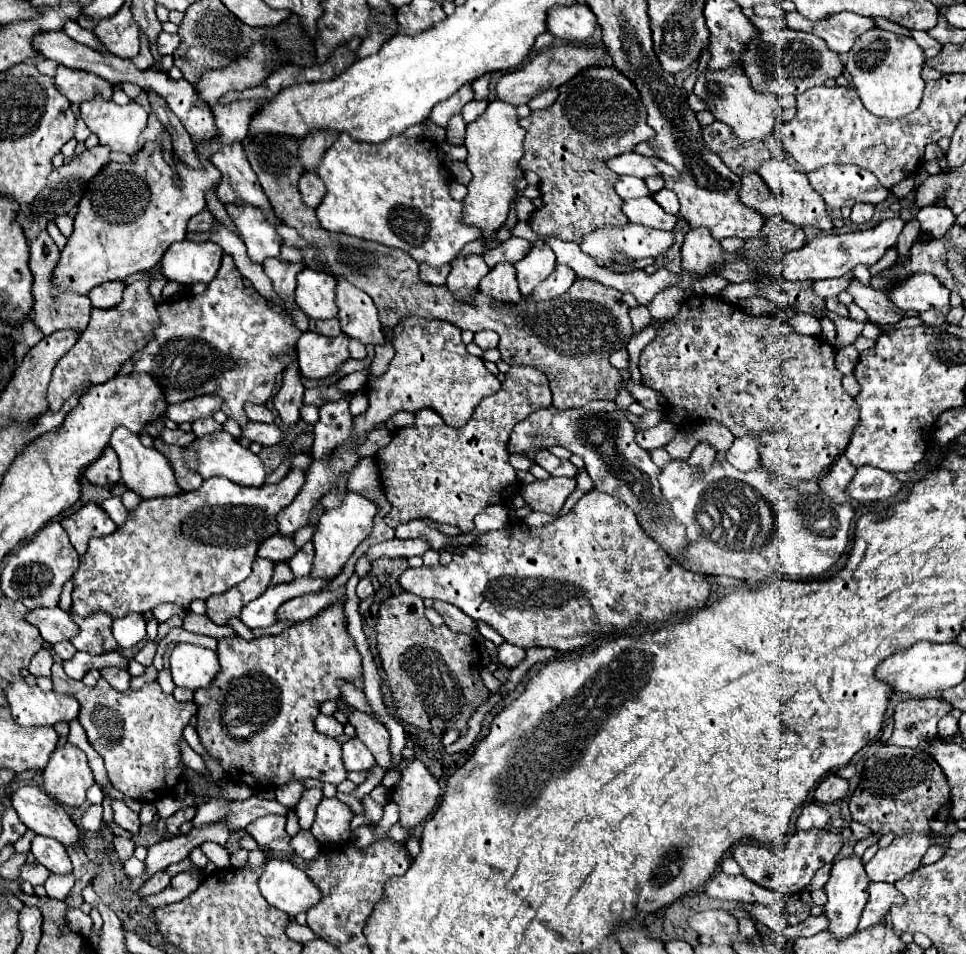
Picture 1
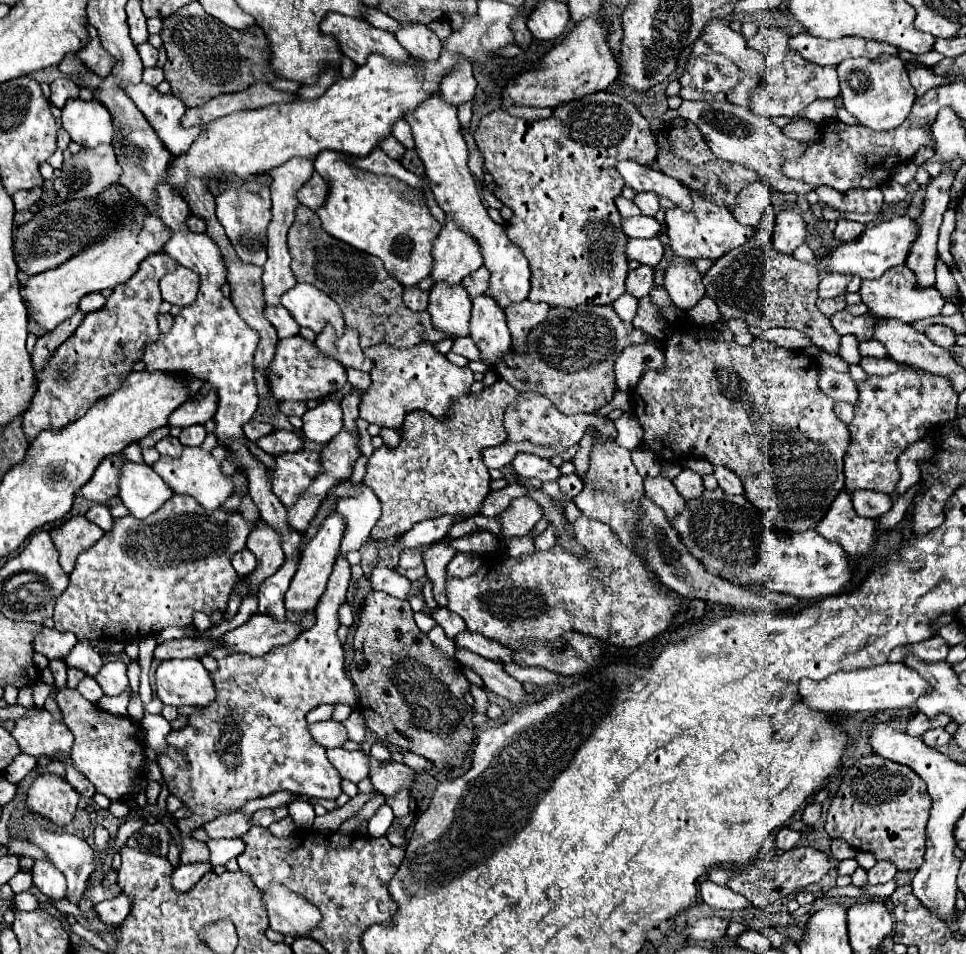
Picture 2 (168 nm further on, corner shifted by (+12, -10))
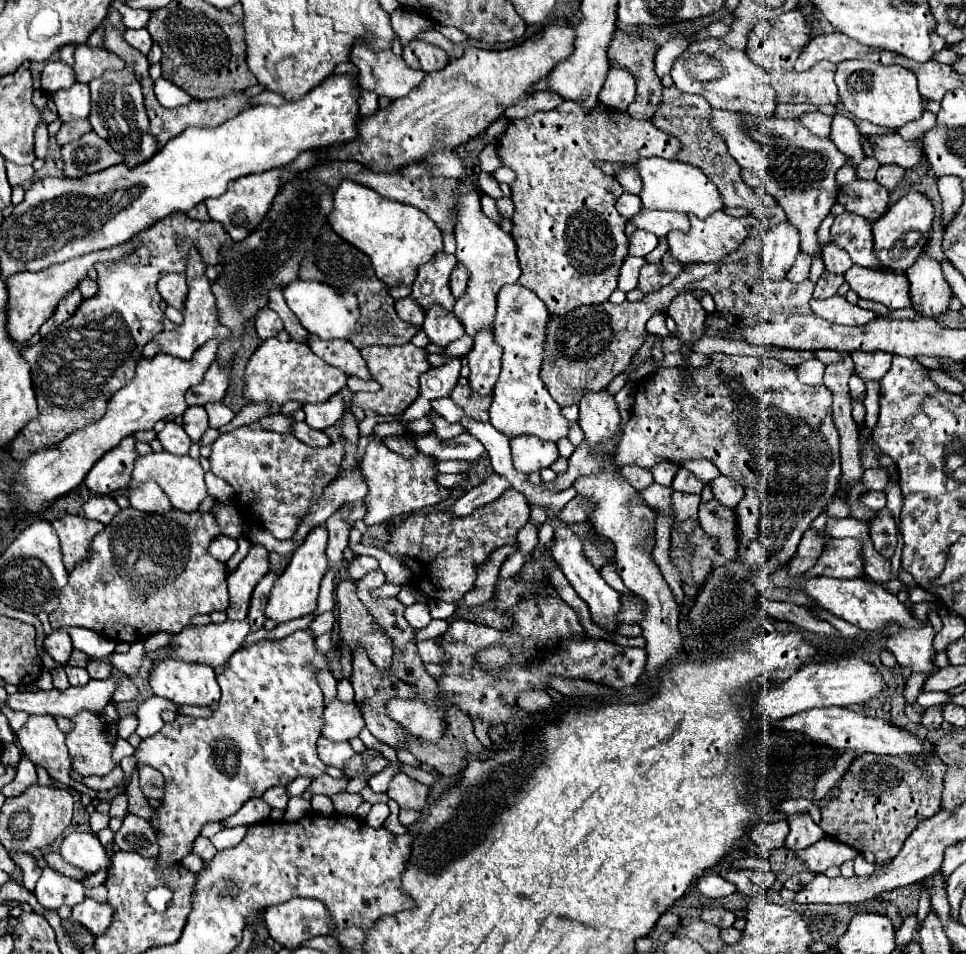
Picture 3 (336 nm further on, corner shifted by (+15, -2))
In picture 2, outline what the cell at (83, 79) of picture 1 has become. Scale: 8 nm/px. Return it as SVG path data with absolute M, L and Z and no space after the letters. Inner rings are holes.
M62 77L50 83L50 103L56 107L64 107L68 99L76 99L80 93L80 87L74 79Z

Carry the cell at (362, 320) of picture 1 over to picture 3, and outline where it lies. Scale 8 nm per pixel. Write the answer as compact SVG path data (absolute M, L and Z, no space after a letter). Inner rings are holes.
M309 335L307 345L313 349L315 355L319 355L325 363L339 367L347 375L357 375L361 379L371 379L367 371L367 363L361 357L359 349L353 347L351 341L347 339L331 339L331 341L321 341L315 335Z

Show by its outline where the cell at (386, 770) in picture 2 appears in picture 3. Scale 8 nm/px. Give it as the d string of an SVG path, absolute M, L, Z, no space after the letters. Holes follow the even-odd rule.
M397 773L393 775L391 783L389 783L389 799L397 801L401 809L417 809L421 811L425 807L425 801L427 801L427 793L429 793L429 787L407 777L405 773Z

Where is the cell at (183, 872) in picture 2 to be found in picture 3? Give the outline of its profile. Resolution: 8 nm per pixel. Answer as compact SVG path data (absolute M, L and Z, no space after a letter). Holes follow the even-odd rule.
M197 837L197 839L195 839L195 845L193 845L193 853L199 855L203 861L211 861L213 855L215 855L217 851L215 851L215 847L211 845L209 839L205 839L205 837Z

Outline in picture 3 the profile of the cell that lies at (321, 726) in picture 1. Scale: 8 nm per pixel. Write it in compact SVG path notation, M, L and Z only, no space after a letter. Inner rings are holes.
M333 701L325 707L321 735L331 741L349 741L359 735L365 721L355 703Z

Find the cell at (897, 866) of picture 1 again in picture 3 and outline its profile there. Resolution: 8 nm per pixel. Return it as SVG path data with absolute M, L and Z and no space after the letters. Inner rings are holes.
M861 855L855 857L855 875L873 875L877 871L877 863L867 863Z

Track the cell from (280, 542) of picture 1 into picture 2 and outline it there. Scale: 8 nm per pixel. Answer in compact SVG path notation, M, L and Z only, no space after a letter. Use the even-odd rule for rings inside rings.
M244 549L232 557L232 567L240 577L244 577L256 569L256 557L248 549Z

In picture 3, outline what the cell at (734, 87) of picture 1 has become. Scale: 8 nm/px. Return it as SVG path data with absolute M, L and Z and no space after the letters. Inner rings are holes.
M713 109L711 129L727 143L729 155L741 167L755 171L765 193L775 197L785 209L789 223L793 223L801 235L801 251L815 255L819 249L815 231L835 203L835 171L845 163L845 155L831 139L815 137L795 119L769 119L763 115Z

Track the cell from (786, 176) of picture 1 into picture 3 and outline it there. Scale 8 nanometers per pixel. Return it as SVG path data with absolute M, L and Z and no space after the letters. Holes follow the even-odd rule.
M785 219L779 225L771 227L763 239L761 263L765 275L769 279L781 279L787 275L793 259L799 251L799 235L797 229Z

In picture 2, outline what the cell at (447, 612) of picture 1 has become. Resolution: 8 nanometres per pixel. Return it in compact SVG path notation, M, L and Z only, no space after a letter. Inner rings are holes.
M466 649L456 651L456 661L472 667L482 677L484 687L498 693L500 697L506 697L512 703L524 703L528 699L528 693L522 689L522 685L514 677L510 677L504 671L502 663L484 659L484 657L480 657L472 651L466 651Z

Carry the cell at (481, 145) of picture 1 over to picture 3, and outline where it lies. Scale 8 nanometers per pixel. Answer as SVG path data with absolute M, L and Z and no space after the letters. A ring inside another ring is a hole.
M445 251L437 253L429 263L419 267L419 275L413 283L413 293L411 297L415 301L419 301L419 305L423 309L427 309L433 301L441 303L441 307L453 309L455 305L455 297L451 295L451 287L449 287L449 275L453 271L453 267L457 265L457 257L449 255ZM421 283L431 283L431 295L419 295L419 285Z

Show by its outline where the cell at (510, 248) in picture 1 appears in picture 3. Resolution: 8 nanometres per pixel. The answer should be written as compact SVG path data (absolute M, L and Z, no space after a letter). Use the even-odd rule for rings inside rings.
M457 265L457 267L453 269L451 281L449 281L455 299L459 299L459 297L465 293L465 289L467 289L467 281L469 281L469 271L467 271L463 265Z

